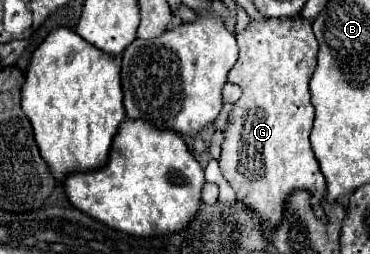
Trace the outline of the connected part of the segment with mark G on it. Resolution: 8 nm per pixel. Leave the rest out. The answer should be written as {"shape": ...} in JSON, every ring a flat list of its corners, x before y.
{"shape":[[302,16,262,18,262,20,250,18,250,24,244,28,244,32,236,32,236,38,240,42,240,58,230,70,228,82,238,84,242,88,242,96,232,104,228,126,224,128,222,156,218,160,220,170,236,190,236,198,240,202,246,202,252,210,258,210,268,230,274,230,280,224,284,214,284,200,296,188,312,190,314,210,316,214,322,216,324,210,320,208,320,200,326,194,326,182,308,140,314,122,314,106,310,102,308,82,316,68,316,52,318,52,318,42,312,32,312,22]]}

